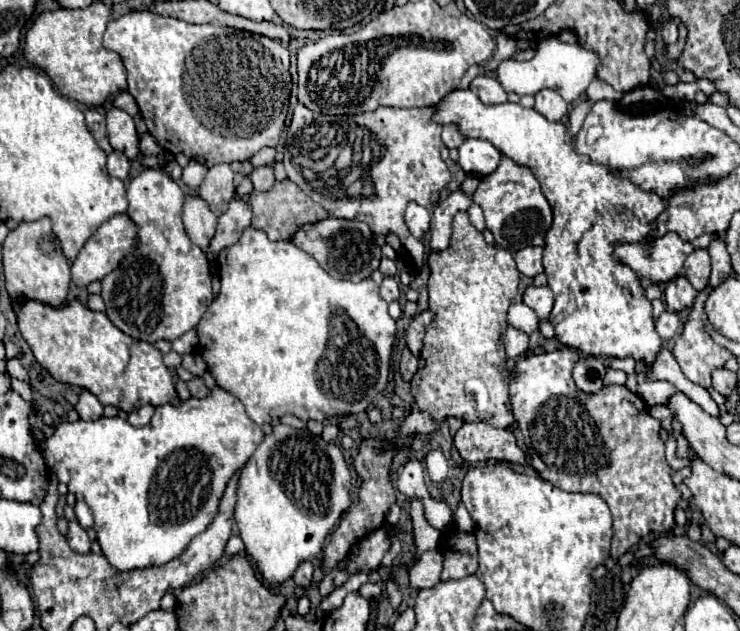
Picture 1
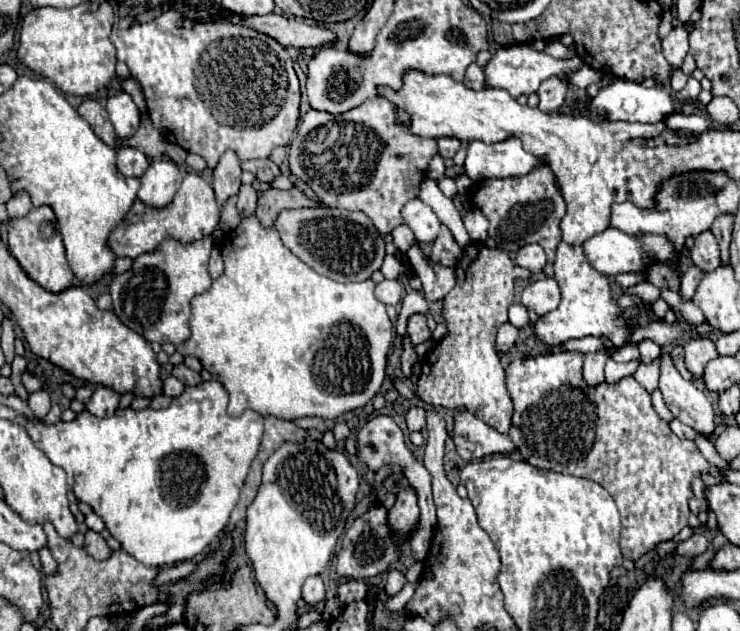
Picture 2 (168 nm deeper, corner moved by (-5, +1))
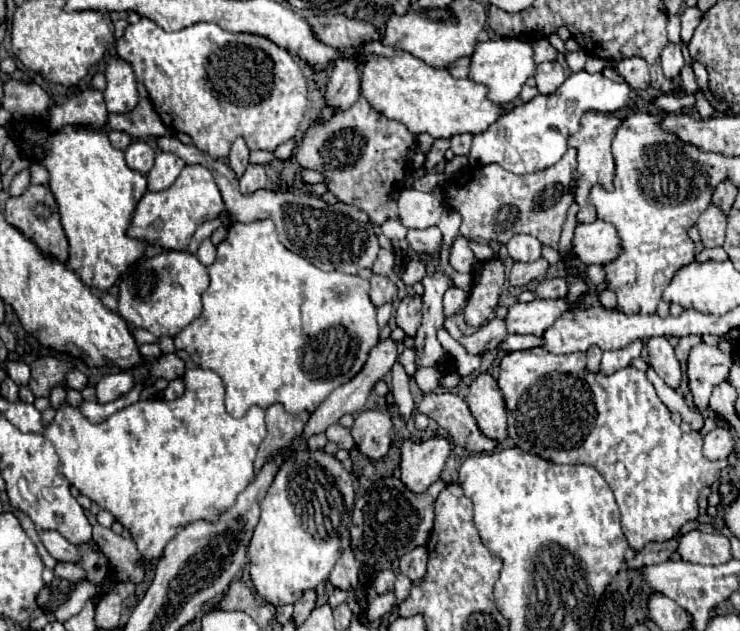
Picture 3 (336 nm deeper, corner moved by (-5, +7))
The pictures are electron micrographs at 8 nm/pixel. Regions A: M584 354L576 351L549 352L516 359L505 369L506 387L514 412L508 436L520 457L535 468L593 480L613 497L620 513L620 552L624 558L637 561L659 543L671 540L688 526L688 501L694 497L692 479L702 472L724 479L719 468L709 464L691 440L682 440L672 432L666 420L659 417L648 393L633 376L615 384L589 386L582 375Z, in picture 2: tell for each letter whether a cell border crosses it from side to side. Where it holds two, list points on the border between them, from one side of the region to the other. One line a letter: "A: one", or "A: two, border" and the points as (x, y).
A: one

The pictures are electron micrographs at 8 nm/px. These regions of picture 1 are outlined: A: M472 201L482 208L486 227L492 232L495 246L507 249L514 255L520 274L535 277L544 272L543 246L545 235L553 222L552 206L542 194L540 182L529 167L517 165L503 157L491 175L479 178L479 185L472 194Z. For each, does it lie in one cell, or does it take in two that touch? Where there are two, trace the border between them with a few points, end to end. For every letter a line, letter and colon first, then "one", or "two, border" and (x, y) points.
A: two, border (542, 247), (539, 245), (524, 246), (513, 254)

